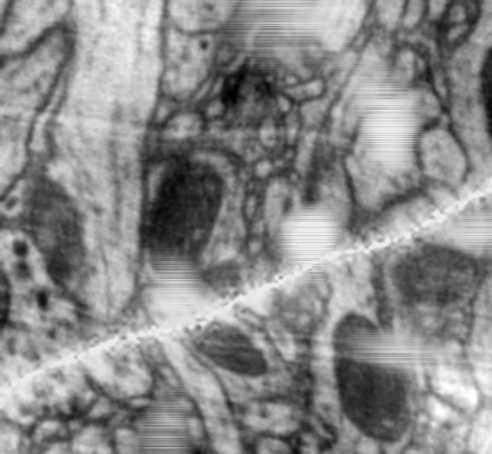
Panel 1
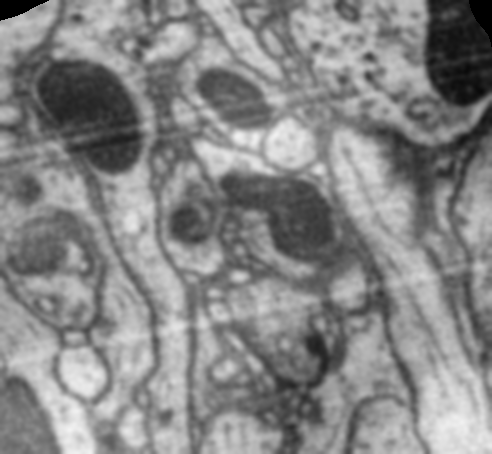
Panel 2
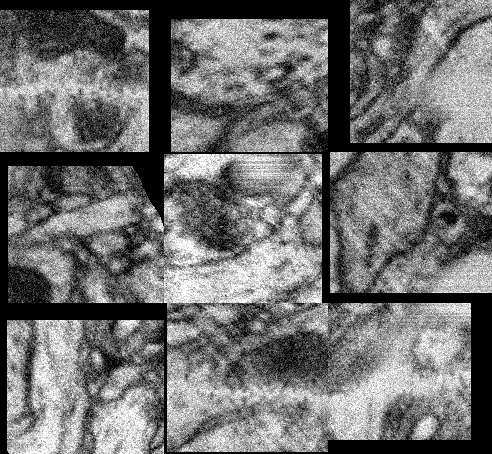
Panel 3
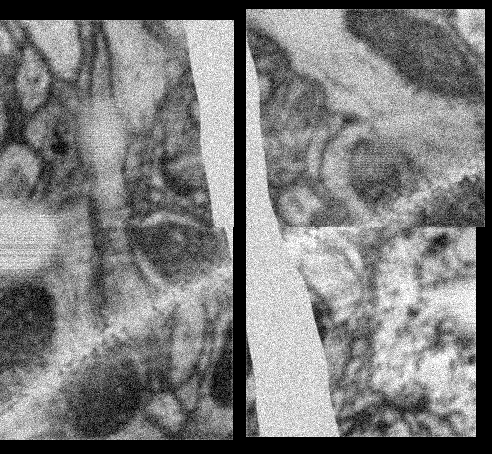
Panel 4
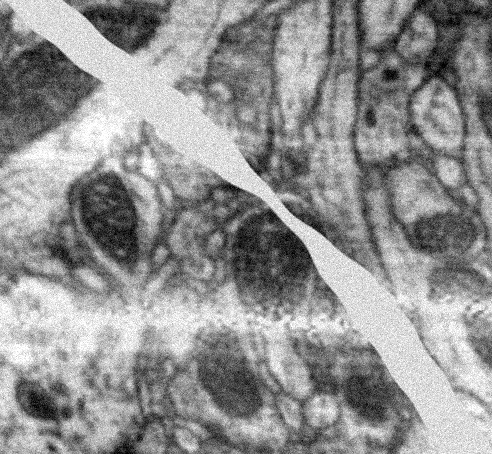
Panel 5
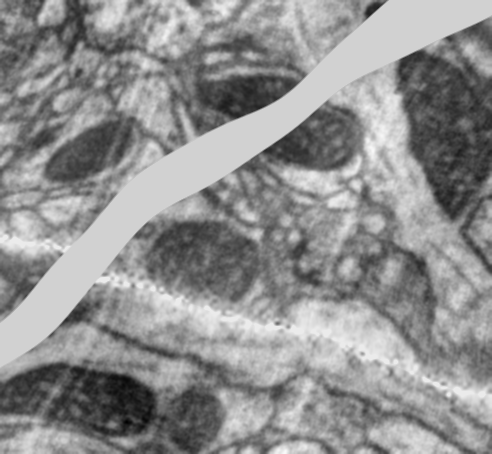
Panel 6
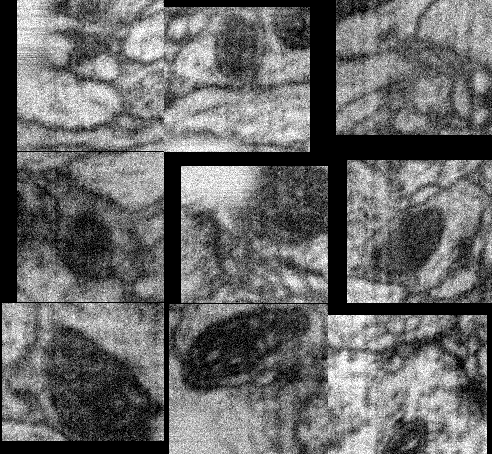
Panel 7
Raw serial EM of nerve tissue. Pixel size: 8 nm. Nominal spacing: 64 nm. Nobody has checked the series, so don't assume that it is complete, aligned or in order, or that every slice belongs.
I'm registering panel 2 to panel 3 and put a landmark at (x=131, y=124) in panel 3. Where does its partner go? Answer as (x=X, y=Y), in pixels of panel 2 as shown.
(x=150, y=209)

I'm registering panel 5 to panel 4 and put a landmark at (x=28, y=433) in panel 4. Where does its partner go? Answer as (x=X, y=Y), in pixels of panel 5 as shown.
(x=470, y=389)

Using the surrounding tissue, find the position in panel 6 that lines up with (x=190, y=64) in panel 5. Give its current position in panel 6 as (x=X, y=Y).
(x=405, y=235)

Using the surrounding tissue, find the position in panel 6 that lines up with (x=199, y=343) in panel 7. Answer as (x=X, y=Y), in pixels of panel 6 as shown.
(x=340, y=153)

